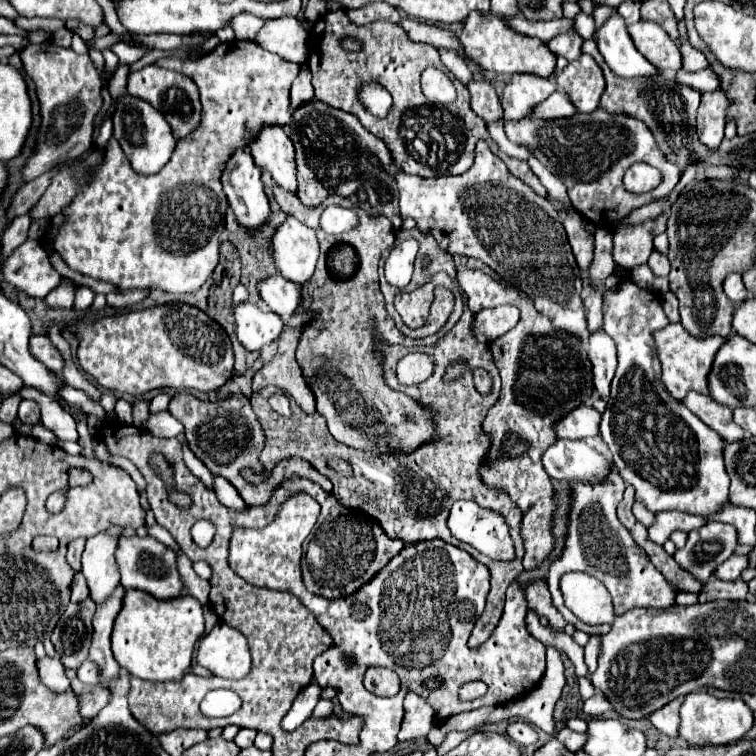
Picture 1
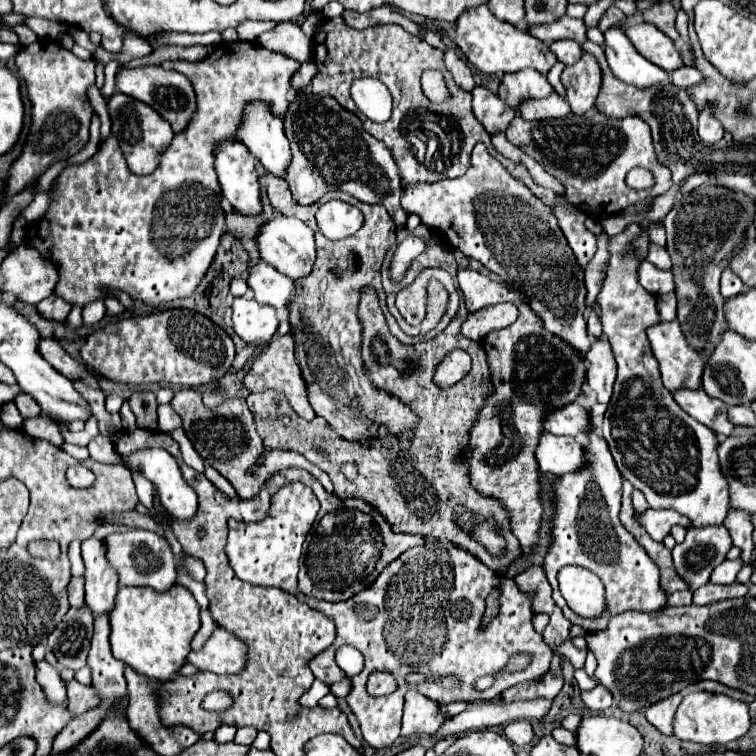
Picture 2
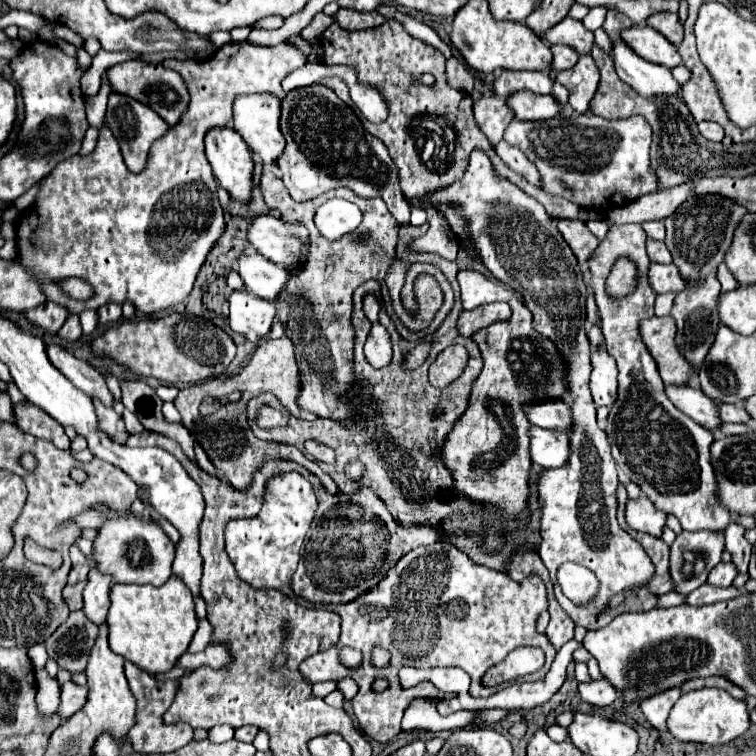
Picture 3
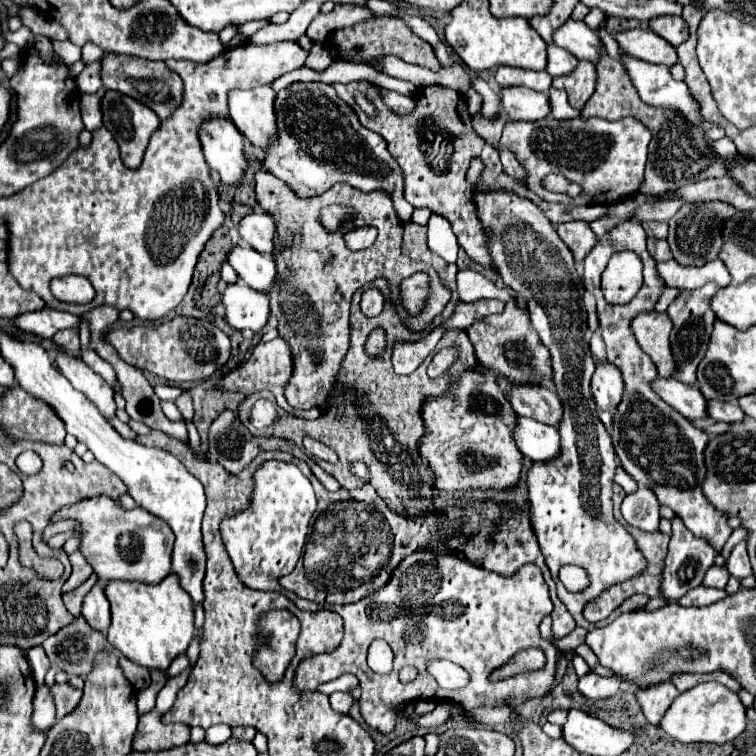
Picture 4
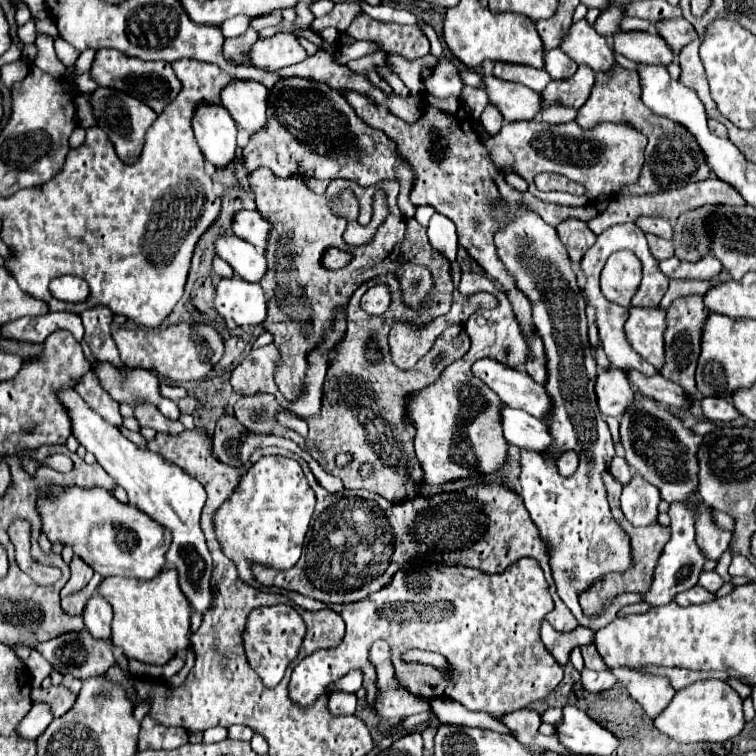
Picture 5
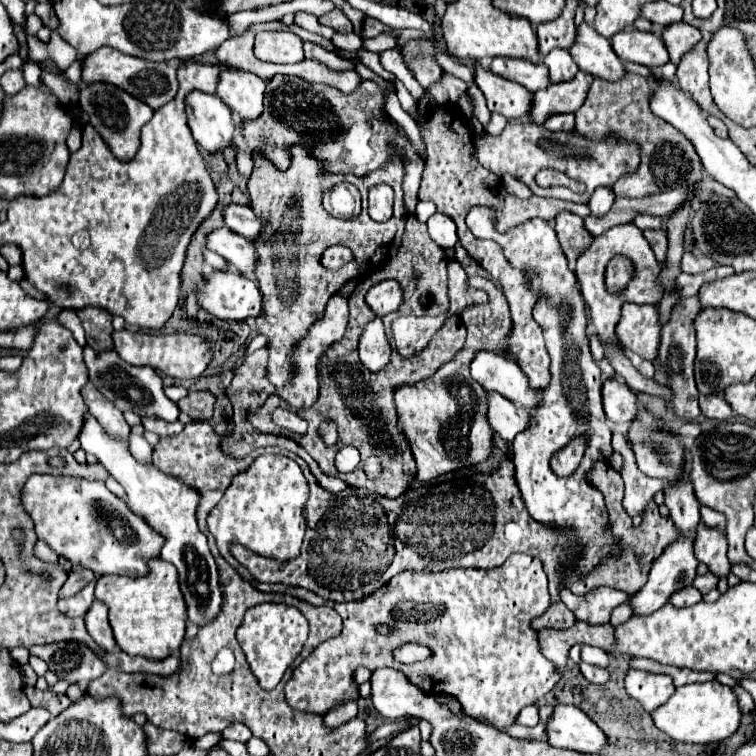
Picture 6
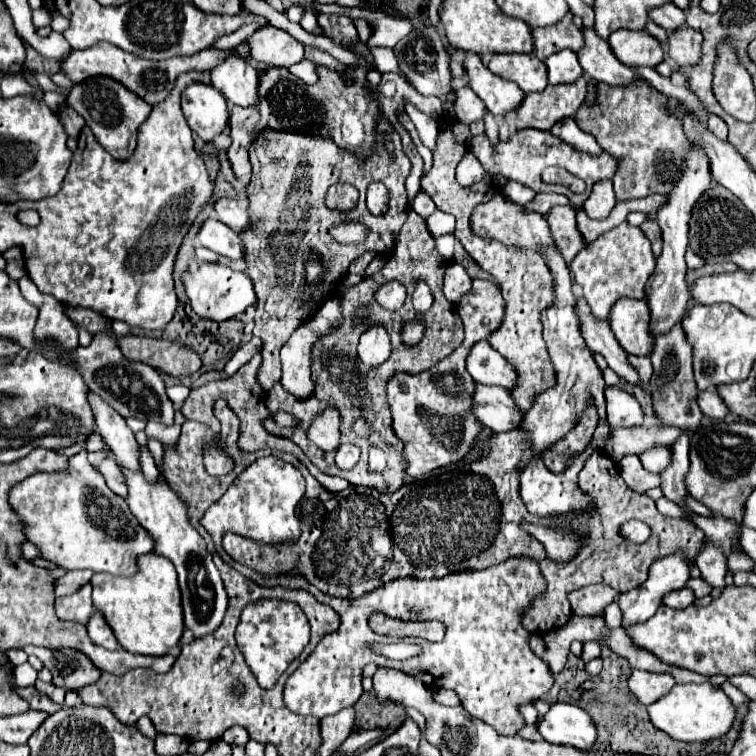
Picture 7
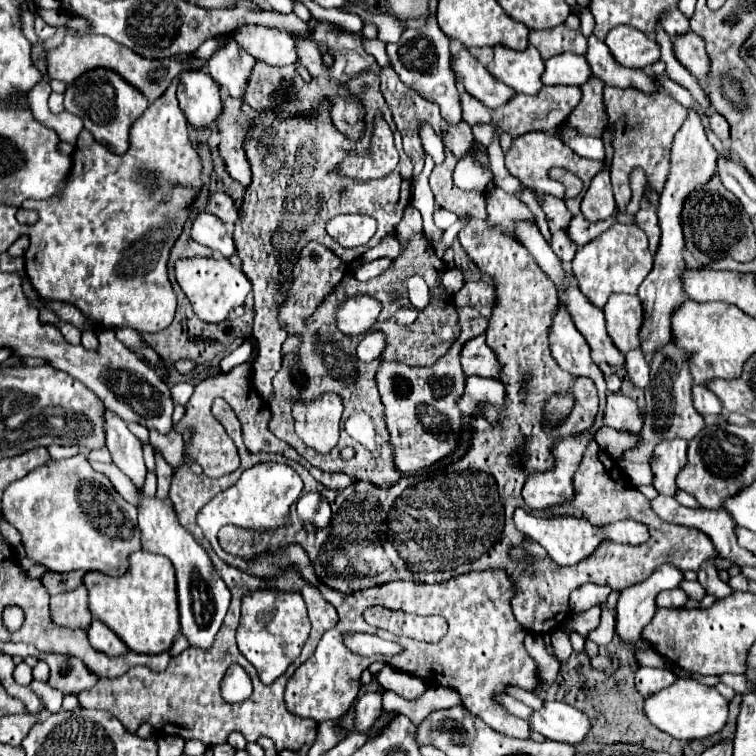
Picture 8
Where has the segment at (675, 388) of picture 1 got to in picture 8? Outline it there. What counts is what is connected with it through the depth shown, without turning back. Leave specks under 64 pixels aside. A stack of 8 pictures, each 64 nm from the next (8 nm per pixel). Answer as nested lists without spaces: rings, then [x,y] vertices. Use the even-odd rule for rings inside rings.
[[[614,294],[604,308],[606,328],[610,338],[614,338],[622,354],[640,348],[640,328],[644,320],[642,302],[638,296]]]

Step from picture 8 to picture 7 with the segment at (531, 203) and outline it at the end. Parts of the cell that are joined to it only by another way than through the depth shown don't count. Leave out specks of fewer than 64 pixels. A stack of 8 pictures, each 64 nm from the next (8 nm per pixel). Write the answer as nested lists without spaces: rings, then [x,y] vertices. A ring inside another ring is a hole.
[[[513,180],[507,181],[507,184],[504,187],[504,192],[506,192],[506,194],[514,202],[519,203],[521,205],[525,205],[531,202],[536,195],[536,193],[532,189]]]

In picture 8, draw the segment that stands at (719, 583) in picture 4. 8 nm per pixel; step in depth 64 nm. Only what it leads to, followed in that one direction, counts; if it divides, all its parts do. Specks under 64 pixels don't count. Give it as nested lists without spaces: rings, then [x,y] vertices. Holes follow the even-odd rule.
[[[684,580],[680,588],[686,590],[686,594],[688,594],[692,600],[698,600],[698,602],[706,596],[706,588],[704,588],[700,582],[688,582],[688,580]]]

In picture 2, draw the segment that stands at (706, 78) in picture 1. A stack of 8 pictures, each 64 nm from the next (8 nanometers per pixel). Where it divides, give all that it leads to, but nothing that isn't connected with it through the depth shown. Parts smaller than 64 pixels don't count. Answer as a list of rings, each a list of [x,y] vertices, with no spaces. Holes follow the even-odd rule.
[[[682,66],[678,70],[672,72],[672,82],[678,86],[678,88],[690,88],[690,86],[696,86],[700,84],[704,78],[702,72],[698,72],[696,68],[688,68],[688,66]]]

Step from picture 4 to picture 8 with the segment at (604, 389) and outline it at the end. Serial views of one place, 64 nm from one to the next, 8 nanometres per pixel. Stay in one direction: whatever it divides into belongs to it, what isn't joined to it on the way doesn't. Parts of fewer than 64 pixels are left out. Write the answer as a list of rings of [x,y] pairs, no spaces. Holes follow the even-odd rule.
[[[608,392],[604,422],[606,422],[606,426],[616,428],[616,430],[640,432],[642,430],[642,412],[638,410],[636,400],[624,396],[622,392]]]

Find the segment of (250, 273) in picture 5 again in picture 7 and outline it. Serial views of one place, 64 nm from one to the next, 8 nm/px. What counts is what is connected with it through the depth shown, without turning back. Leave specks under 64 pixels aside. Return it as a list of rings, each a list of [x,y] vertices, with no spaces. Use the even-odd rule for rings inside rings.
[[[208,218],[198,232],[196,240],[206,246],[208,250],[214,250],[216,254],[230,258],[230,260],[244,260],[244,244],[238,236],[238,232],[226,228],[216,218]]]

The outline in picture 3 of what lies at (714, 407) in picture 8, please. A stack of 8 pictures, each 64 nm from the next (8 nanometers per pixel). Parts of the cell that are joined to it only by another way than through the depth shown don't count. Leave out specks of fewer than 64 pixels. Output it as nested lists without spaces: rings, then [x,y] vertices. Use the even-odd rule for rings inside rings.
[[[720,404],[722,422],[748,422],[750,414],[746,412],[744,404]]]

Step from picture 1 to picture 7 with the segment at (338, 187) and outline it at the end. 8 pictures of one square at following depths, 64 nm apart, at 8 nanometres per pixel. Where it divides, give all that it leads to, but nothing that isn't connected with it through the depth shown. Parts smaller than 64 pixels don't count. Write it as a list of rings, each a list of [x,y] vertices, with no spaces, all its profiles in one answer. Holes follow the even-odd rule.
[[[272,68],[266,74],[260,74],[260,106],[258,110],[242,110],[238,106],[232,108],[232,120],[230,120],[230,138],[232,146],[228,148],[228,158],[232,162],[232,170],[238,176],[240,182],[250,182],[250,160],[248,160],[248,148],[256,140],[256,134],[264,128],[272,130],[284,130],[284,132],[302,132],[302,134],[318,134],[322,138],[330,138],[338,148],[350,152],[352,156],[368,158],[372,156],[374,144],[376,144],[376,116],[382,114],[390,126],[400,134],[404,153],[412,164],[411,173],[405,183],[408,194],[408,205],[421,188],[420,181],[424,174],[424,162],[420,154],[416,152],[410,134],[400,126],[396,120],[396,108],[404,108],[404,100],[410,100],[420,112],[432,116],[438,120],[442,116],[442,102],[436,96],[424,96],[418,94],[406,80],[402,80],[398,74],[382,74],[382,84],[370,90],[366,84],[366,78],[354,80],[354,84],[348,88],[338,72],[332,72],[328,68],[320,68],[320,80],[314,86],[304,84],[300,78],[292,76],[286,68]],[[346,112],[350,112],[350,120],[346,120]]]

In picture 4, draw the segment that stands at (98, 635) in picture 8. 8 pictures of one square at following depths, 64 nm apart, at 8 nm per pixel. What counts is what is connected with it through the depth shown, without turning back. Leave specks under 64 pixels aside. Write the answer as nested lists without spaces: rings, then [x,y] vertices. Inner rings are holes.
[[[96,582],[94,588],[84,596],[82,616],[96,630],[100,630],[100,632],[108,630],[108,626],[110,626],[110,602],[104,594],[104,584]]]

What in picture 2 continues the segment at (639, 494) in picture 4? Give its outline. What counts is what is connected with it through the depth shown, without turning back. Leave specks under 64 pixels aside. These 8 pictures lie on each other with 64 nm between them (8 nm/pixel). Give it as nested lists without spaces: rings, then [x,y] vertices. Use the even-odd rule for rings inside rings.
[[[650,508],[638,518],[638,522],[656,542],[662,542],[670,534],[670,528],[676,524],[684,528],[692,526],[692,522],[686,516],[680,516],[674,510],[650,510]]]

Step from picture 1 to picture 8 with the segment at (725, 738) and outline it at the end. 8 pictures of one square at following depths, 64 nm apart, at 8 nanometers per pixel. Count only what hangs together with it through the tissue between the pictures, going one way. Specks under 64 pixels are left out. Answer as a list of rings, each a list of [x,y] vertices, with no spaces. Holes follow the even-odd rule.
[[[676,680],[668,690],[654,694],[654,698],[646,698],[644,710],[648,720],[672,738],[696,740],[708,738],[726,726],[728,704],[730,702],[712,686],[704,686],[696,680]]]

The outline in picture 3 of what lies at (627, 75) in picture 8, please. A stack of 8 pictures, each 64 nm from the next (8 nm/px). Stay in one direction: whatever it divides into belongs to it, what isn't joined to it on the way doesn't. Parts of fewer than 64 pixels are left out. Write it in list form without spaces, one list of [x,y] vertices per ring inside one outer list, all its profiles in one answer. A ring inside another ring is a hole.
[[[564,18],[556,26],[548,28],[544,34],[540,34],[550,44],[568,44],[578,50],[578,54],[590,54],[590,46],[594,44],[594,34],[584,28],[582,22],[574,18]]]

